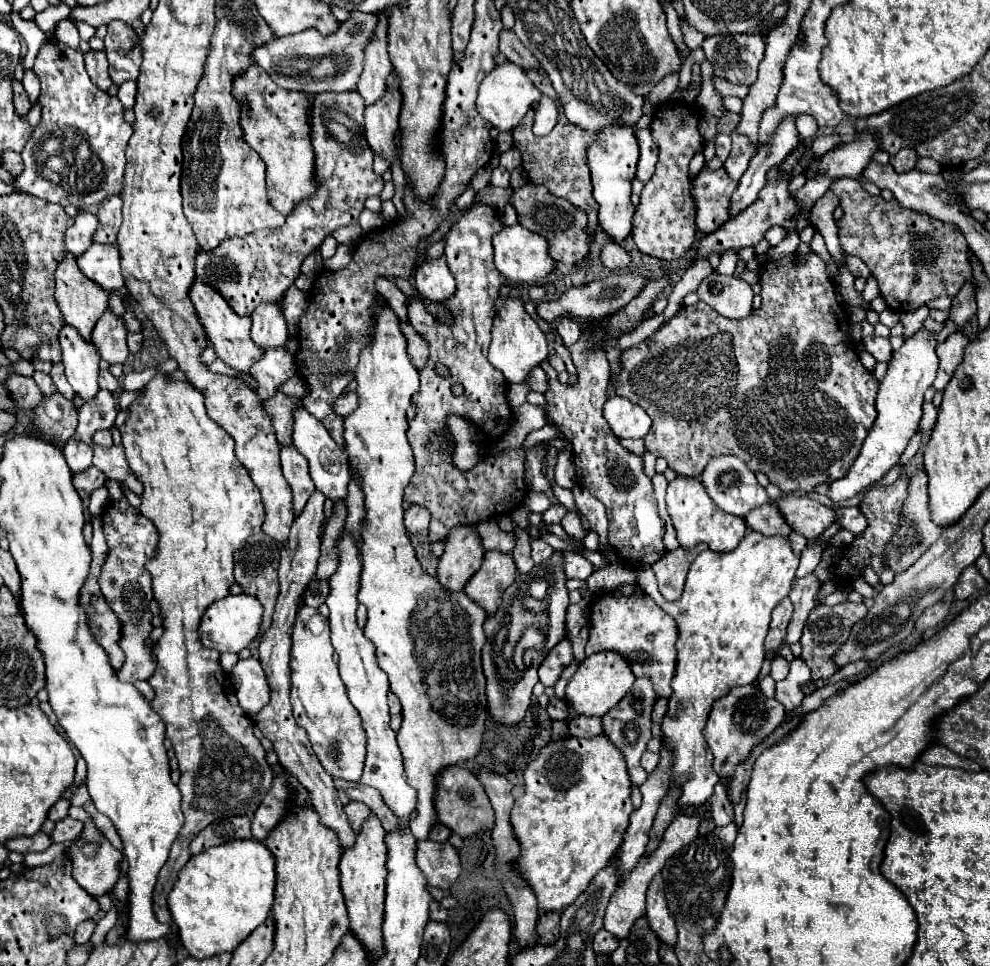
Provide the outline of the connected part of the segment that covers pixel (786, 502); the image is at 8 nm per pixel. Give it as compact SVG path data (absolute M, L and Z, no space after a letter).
M785 496L781 502L777 502L781 508L781 514L789 522L789 526L803 534L807 540L813 540L827 530L835 520L835 510L829 506L823 506L811 498L797 498L797 496Z

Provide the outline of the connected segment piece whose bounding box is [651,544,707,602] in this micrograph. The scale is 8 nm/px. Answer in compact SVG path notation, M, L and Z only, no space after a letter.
M697 544L691 550L685 550L679 546L677 550L669 550L657 564L651 566L651 570L655 572L657 584L659 584L659 592L667 600L673 602L673 600L681 598L689 566L699 556L699 552L705 548L707 548L705 544Z

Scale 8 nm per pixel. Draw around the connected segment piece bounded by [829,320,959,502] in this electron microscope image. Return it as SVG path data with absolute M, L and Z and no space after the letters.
M951 320L943 322L941 332L929 332L927 328L921 328L917 334L905 338L903 346L899 350L893 350L889 370L879 382L879 392L877 392L877 420L875 426L871 428L867 440L863 442L861 454L853 462L849 474L841 480L835 480L829 486L829 498L833 502L841 502L847 498L853 498L859 494L863 488L875 484L881 480L901 458L903 450L907 448L911 436L917 432L919 420L921 420L921 404L923 404L923 394L925 390L933 384L939 368L939 358L935 354L937 344L945 342L949 334L957 332L957 324Z

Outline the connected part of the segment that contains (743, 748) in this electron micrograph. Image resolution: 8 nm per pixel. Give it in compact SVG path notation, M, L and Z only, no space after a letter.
M735 686L725 696L717 698L713 704L713 710L709 714L707 726L705 726L705 740L709 748L713 750L713 768L719 776L733 776L735 766L747 758L751 748L767 738L785 716L785 708L775 700L767 698L757 686Z

